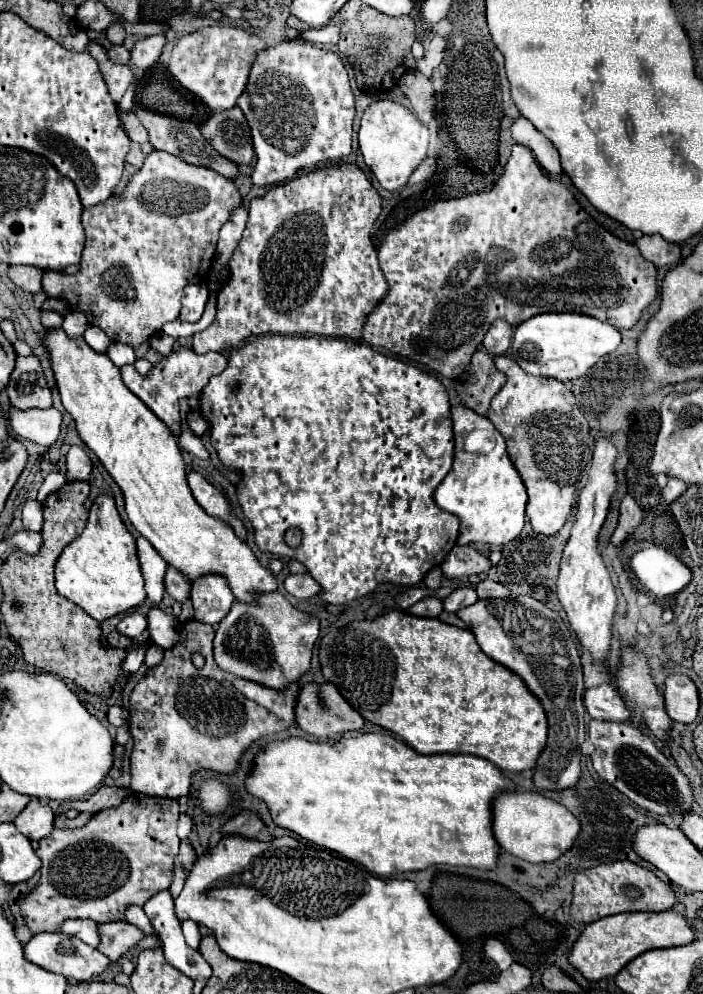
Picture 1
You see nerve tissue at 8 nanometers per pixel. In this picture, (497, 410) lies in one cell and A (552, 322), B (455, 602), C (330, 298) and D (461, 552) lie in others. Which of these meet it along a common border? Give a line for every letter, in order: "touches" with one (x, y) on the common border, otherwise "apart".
A: touches (533, 374)
B: apart
C: apart
D: apart

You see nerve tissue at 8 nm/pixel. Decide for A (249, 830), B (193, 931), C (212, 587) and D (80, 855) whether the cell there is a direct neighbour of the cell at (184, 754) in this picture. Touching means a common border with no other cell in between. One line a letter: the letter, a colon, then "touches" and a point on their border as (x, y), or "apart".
A: apart
B: apart
C: touches (203, 622)
D: touches (154, 796)

